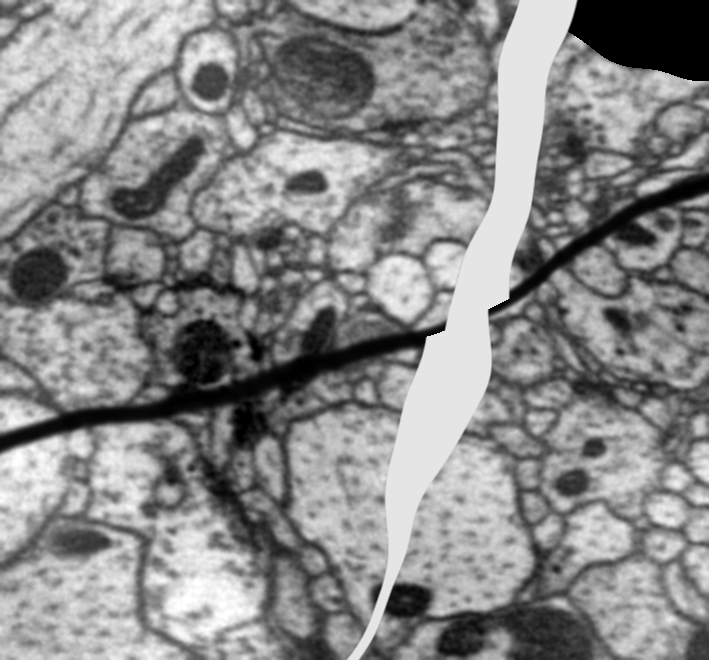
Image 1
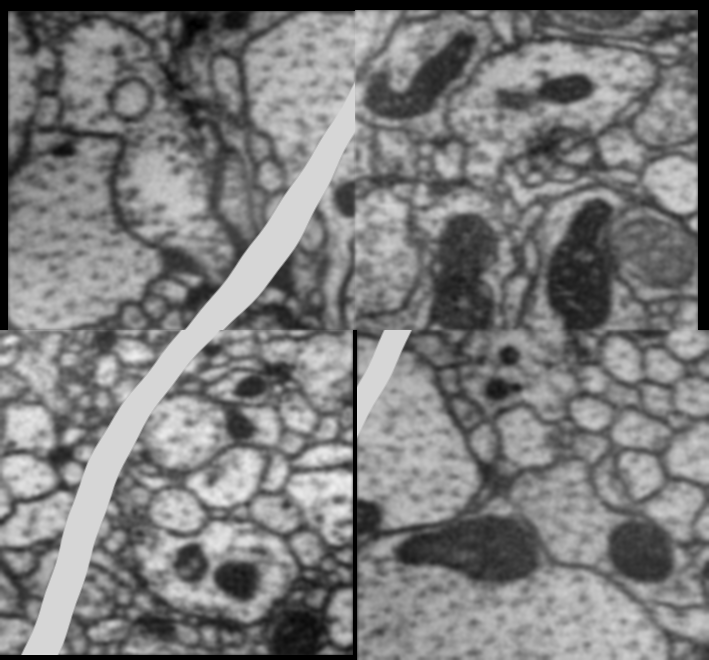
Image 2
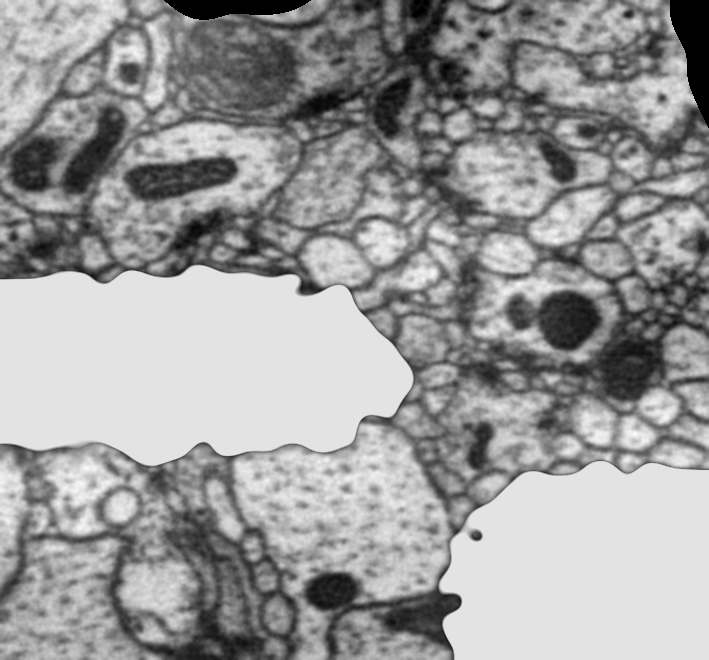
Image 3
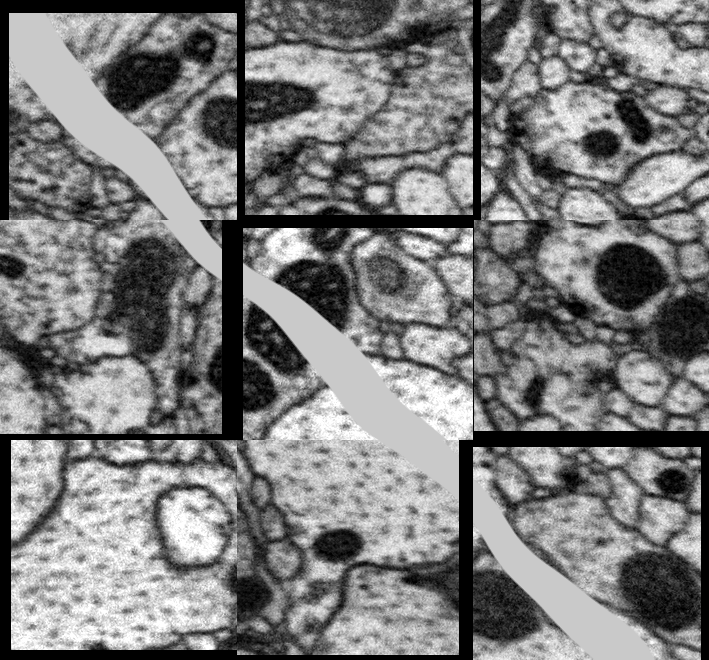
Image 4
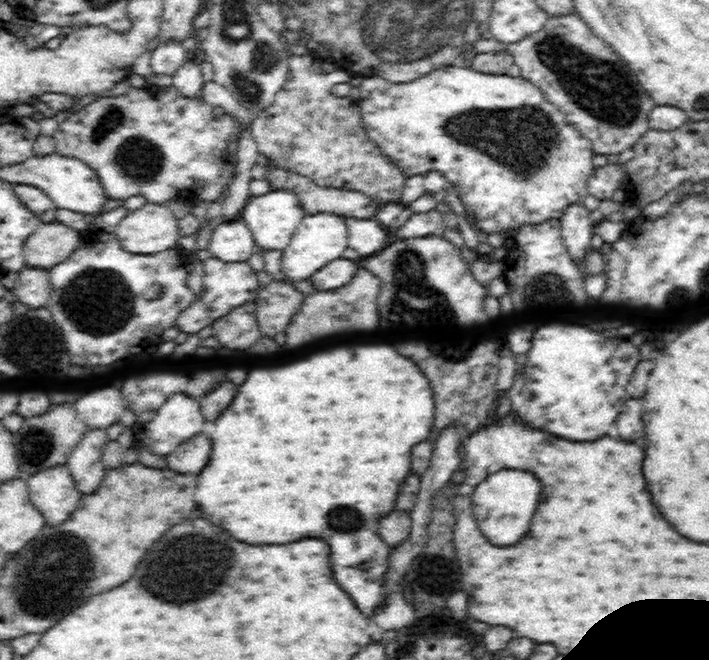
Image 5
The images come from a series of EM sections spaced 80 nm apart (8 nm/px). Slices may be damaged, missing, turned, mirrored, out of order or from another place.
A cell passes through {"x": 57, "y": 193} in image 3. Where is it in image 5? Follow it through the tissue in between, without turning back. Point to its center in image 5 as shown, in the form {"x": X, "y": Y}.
{"x": 583, "y": 77}

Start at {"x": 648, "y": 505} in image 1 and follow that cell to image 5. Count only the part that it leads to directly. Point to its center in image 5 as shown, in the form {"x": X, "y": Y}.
{"x": 99, "y": 408}

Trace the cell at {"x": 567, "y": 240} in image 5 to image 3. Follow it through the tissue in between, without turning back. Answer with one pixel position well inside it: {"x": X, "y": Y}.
{"x": 96, "y": 257}

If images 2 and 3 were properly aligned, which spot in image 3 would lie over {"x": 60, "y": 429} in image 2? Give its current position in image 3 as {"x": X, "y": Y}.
{"x": 414, "y": 192}

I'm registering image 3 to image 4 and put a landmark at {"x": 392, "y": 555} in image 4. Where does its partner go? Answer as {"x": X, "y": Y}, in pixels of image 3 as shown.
{"x": 384, "y": 595}

